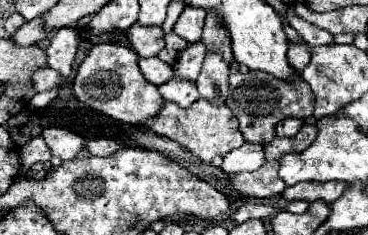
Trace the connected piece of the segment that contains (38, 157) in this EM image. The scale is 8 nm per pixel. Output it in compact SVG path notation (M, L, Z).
M36 136L32 138L30 142L26 142L22 148L20 148L20 176L24 176L32 164L36 162L48 162L52 158L46 142L42 140L42 136Z

